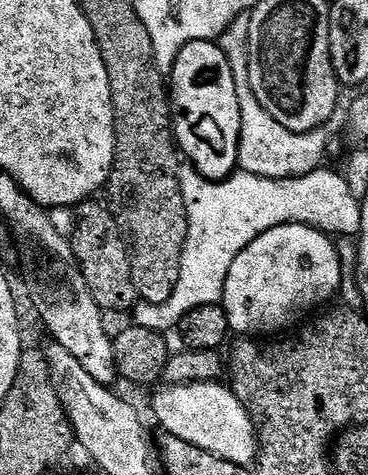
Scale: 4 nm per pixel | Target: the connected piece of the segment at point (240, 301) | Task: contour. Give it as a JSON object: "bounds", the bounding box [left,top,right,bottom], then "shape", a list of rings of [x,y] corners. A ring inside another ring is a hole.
{"bounds":[222,224,340,336],"shape":[[[288,224],[276,229],[266,230],[260,237],[254,238],[243,249],[226,274],[222,307],[224,316],[228,319],[228,327],[235,325],[240,335],[252,336],[257,331],[280,328],[285,318],[294,324],[303,312],[319,306],[323,300],[328,300],[336,292],[340,284],[340,256],[332,245],[333,237],[319,229],[304,224]]]}

